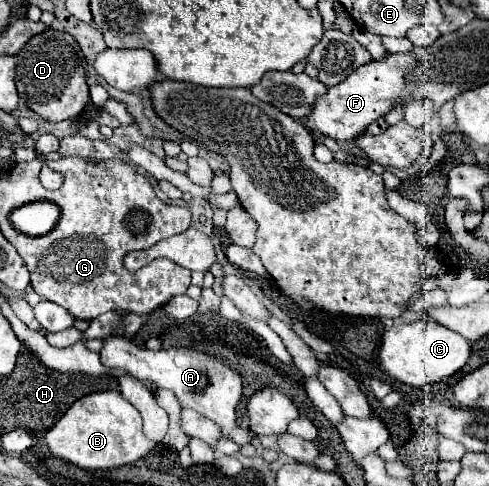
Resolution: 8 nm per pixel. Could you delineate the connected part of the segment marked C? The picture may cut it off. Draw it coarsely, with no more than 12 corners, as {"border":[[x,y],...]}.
{"border":[[433,319],[383,331],[377,369],[437,383],[469,359],[469,341]]}

